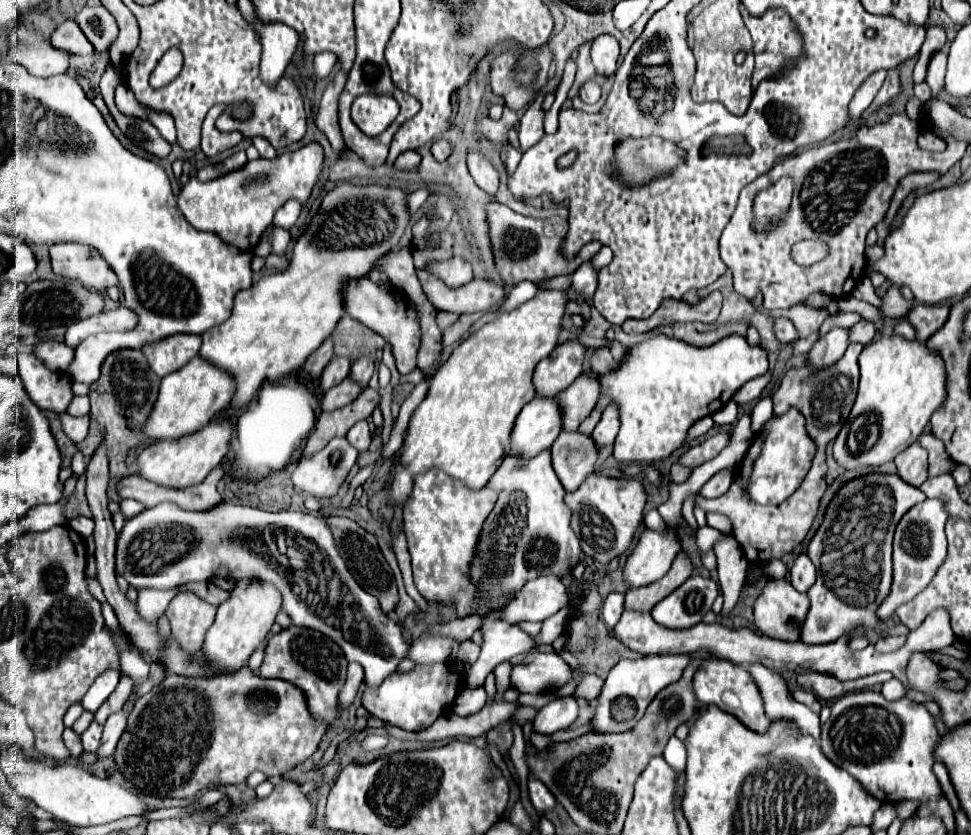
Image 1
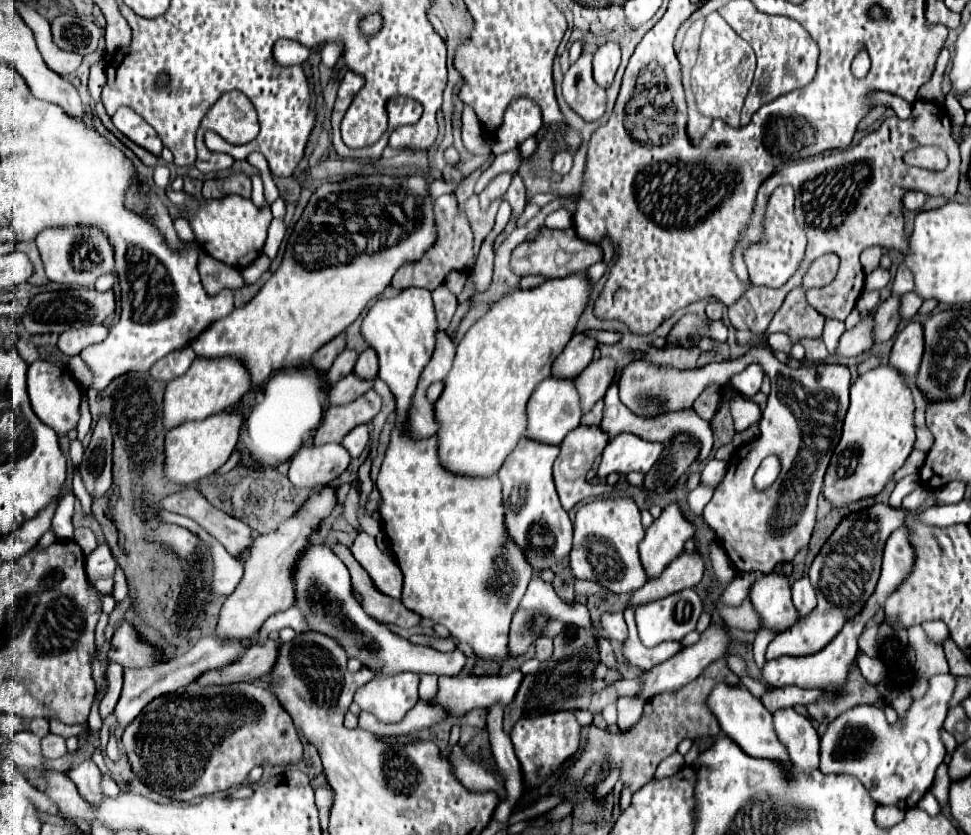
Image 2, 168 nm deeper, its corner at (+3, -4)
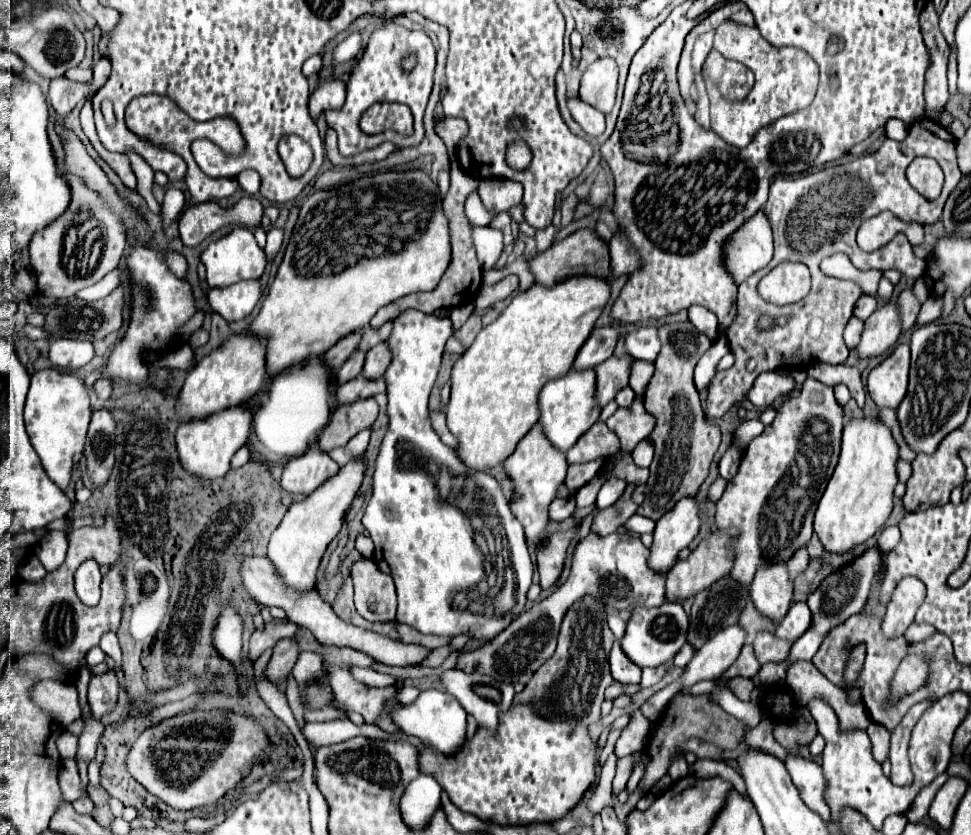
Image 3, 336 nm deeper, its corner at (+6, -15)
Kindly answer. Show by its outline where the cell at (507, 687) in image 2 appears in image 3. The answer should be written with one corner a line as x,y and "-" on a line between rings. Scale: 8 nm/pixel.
424,690
416,698
416,702
412,702
410,706
402,706
402,708
392,710
390,716
398,724
400,730
404,730
406,734
418,736
420,740
438,748
438,752
442,752
442,754
450,756
460,748
460,744
464,744
464,738
466,738
466,710
448,692

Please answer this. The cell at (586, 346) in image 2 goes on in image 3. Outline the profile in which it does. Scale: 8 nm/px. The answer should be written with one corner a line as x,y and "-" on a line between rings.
596,328
588,340
584,342
584,346
580,348
572,368
574,370
586,370
586,368
594,368
600,362
608,360
616,348
618,342
618,332
614,328

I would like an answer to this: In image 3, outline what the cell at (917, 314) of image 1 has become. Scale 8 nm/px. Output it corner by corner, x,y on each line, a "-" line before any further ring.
898,344
882,364
868,374
868,392
880,408
898,408
906,396
910,370
910,346

